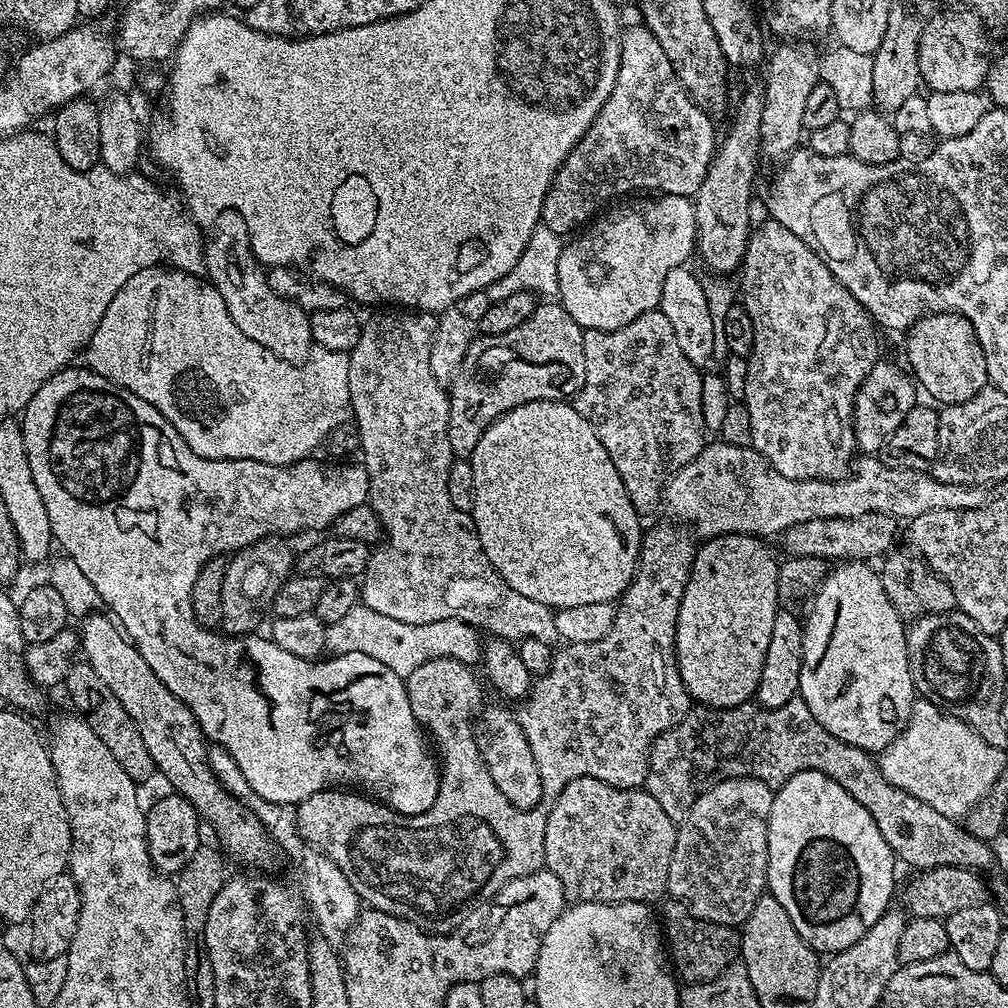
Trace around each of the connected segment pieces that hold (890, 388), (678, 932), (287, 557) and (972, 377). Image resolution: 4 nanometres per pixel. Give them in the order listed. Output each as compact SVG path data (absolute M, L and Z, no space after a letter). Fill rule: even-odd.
M877 362L870 370L870 374L866 374L856 395L852 411L856 446L864 454L879 453L890 433L900 425L902 418L906 418L906 414L910 414L910 410L917 407L918 404L918 400L916 400L918 388L913 377L903 367L900 369L896 364L884 363Z
M669 899L662 912L662 936L670 963L685 985L701 984L722 974L731 964L737 963L740 938L731 924L712 924L700 920L680 900Z
M264 536L258 542L231 553L226 566L226 578L222 581L222 622L219 627L225 633L233 636L247 636L255 633L259 629L256 627L263 622L264 615L269 615L272 599L294 572L294 552L292 556L292 548L287 544L288 542L282 536Z
M942 312L921 316L906 333L904 348L908 351L908 364L915 383L924 388L937 400L937 405L957 404L974 398L982 389L989 387L988 371L986 370L986 354L982 354L982 346L976 337L972 323L957 312Z

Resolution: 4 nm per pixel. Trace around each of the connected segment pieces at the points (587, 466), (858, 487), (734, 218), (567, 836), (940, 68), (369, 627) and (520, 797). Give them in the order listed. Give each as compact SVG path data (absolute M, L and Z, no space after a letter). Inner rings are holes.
M535 400L510 410L498 417L485 430L482 438L478 438L478 446L474 446L470 459L474 470L474 506L470 515L486 558L490 558L494 570L498 570L507 584L525 598L534 598L534 602L542 602L542 606L553 610L566 606L587 606L589 602L612 604L619 601L636 572L642 539L642 516L630 502L626 486L622 486L622 478L618 478L618 470L614 470L614 462L610 462L610 454L606 454L606 446L602 446L594 426L578 414L575 406L562 400Z
M723 442L715 443L705 443L698 458L682 466L682 470L670 477L662 497L666 508L668 504L669 510L677 516L673 517L687 525L700 538L734 534L761 538L779 537L790 526L798 522L810 522L810 518L858 518L871 512L895 516L900 522L910 522L918 518L918 514L930 514L930 510L980 508L986 502L983 487L938 482L931 471L886 466L880 458L857 459L848 475L841 476L838 480L791 480L778 474L778 470L768 465L763 454L751 446L743 448Z
M756 90L756 92L748 92L740 100L740 109L736 112L736 121L728 128L728 133L723 133L722 139L719 141L716 155L712 157L710 166L706 170L706 178L702 182L702 186L694 197L694 203L696 205L696 248L698 249L698 256L705 260L710 267L714 268L718 272L732 272L735 273L737 269L741 267L744 258L744 248L748 244L748 237L750 235L750 223L748 224L748 203L752 200L752 178L756 174L756 160L760 156L760 123L762 122L762 106L764 105L764 93L763 91Z
M583 776L582 778L574 778L571 782L560 791L551 801L552 809L547 809L546 815L546 838L544 839L544 868L552 872L558 878L558 882L562 882L564 887L564 895L569 901L576 902L581 898L588 898L593 895L592 888L596 888L599 884L625 884L628 888L644 888L643 895L648 896L664 896L668 886L668 875L670 874L670 858L674 854L674 842L676 841L677 821L671 820L666 814L666 810L662 810L662 806L658 806L658 802L654 802L654 798L647 790L640 788L615 788L606 782L602 782L598 778L590 778Z
M967 7L937 10L926 22L920 39L920 78L928 92L966 90L974 92L985 87L990 67L988 36L975 12Z
M363 602L356 604L339 622L327 625L325 632L325 649L333 656L342 654L370 654L382 666L390 666L394 674L407 678L422 666L422 662L430 662L434 658L449 656L463 664L472 666L481 659L482 640L477 629L461 620L439 620L425 624L407 624L398 622L398 618L388 618L386 614L378 614L370 610Z
M492 708L486 712L479 721L475 737L476 747L480 749L480 759L483 767L488 767L488 776L492 779L493 786L514 808L527 810L537 807L541 803L540 800L545 797L540 767L538 762L534 762L530 742L526 742L526 734L519 719L514 715L513 709L511 712L508 708Z

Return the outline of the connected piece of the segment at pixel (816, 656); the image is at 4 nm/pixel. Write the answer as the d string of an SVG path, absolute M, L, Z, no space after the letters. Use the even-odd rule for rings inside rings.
M862 560L837 563L824 577L811 597L812 609L803 617L804 641L799 699L810 706L810 714L834 738L869 754L883 752L896 739L912 713L912 703L918 698L918 685L908 661L908 633L905 621L890 606L886 590L882 590L879 571Z

